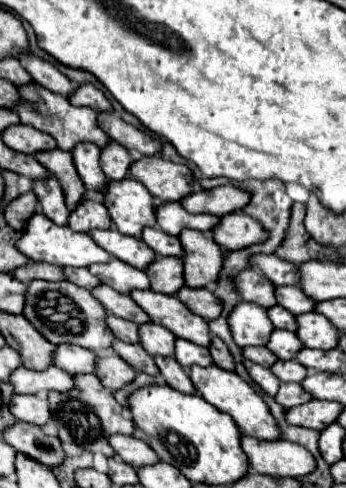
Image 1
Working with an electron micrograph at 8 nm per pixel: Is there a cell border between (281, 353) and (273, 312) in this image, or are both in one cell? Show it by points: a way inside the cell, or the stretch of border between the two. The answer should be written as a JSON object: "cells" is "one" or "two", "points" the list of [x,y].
{"cells":"two","points":[[275,328],[295,332]]}

